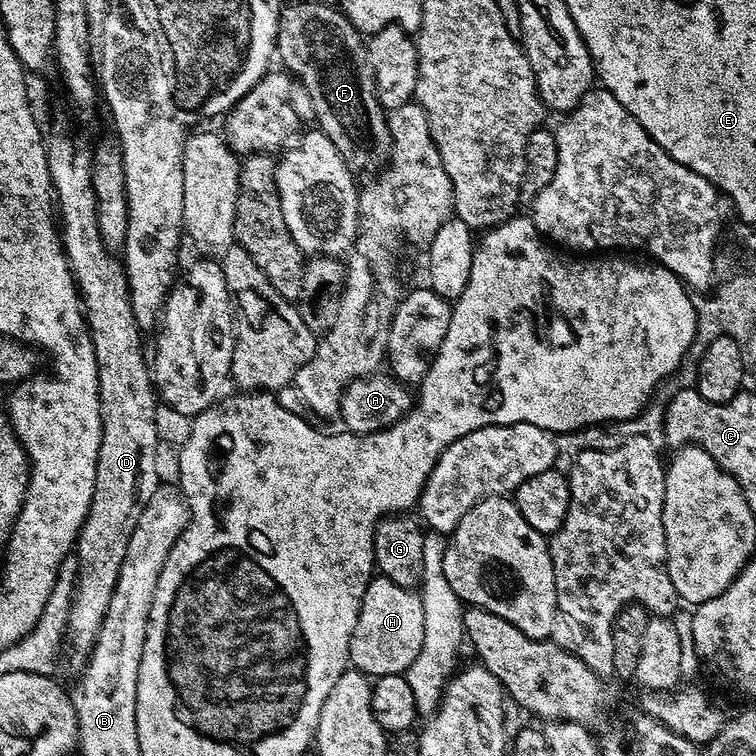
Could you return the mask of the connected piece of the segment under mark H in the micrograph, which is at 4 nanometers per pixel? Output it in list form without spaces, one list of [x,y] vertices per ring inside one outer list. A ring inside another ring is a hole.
[[[377,575],[366,586],[360,613],[354,622],[348,651],[349,665],[369,678],[386,674],[404,674],[422,650],[423,604],[419,591],[395,585]]]

